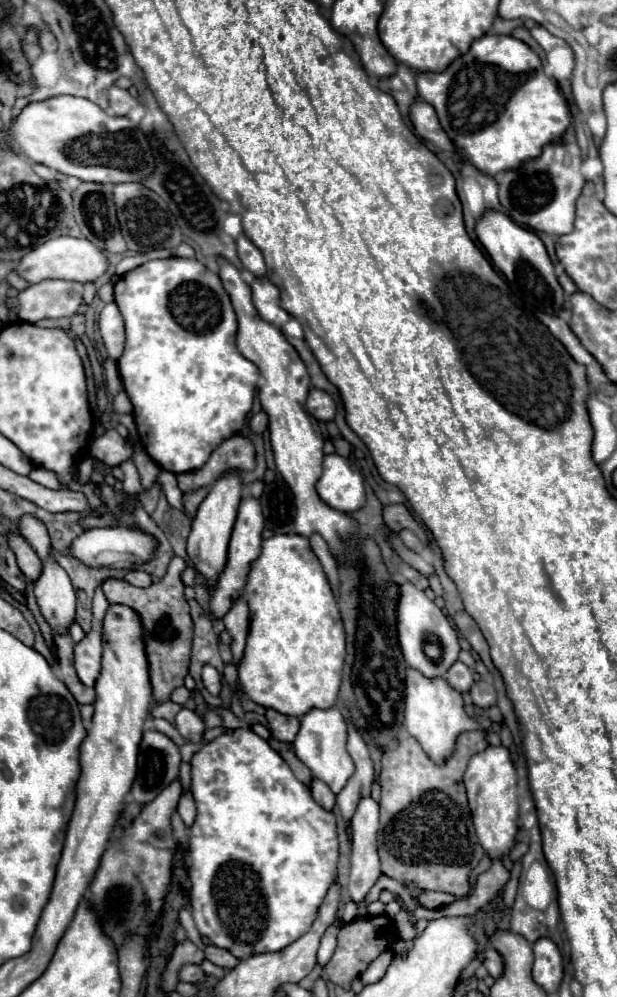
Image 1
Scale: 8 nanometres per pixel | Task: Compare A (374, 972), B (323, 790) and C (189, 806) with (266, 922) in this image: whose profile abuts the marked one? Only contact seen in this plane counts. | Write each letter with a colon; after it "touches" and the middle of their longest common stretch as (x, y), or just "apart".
A: apart
B: touches (317, 801)
C: touches (195, 806)

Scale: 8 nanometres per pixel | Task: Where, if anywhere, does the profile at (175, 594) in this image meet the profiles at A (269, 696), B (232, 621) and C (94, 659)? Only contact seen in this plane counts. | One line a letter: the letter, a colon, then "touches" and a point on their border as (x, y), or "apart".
A: apart
B: apart
C: touches (104, 595)

